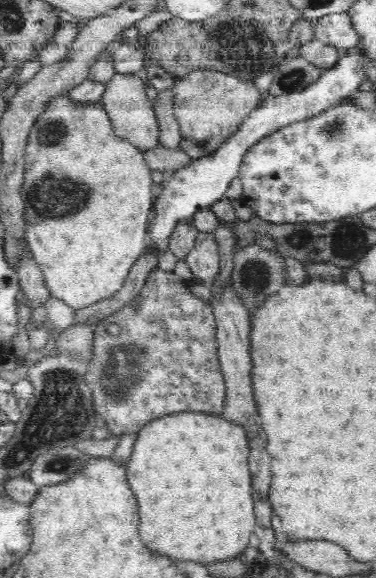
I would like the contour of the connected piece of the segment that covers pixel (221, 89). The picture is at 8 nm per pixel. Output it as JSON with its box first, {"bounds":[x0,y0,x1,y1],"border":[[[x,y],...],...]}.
{"bounds":[171,69,264,159],"border":[[[211,69],[191,71],[187,76],[178,78],[171,89],[174,115],[180,125],[180,147],[191,159],[212,156],[264,101],[253,81]]]}

